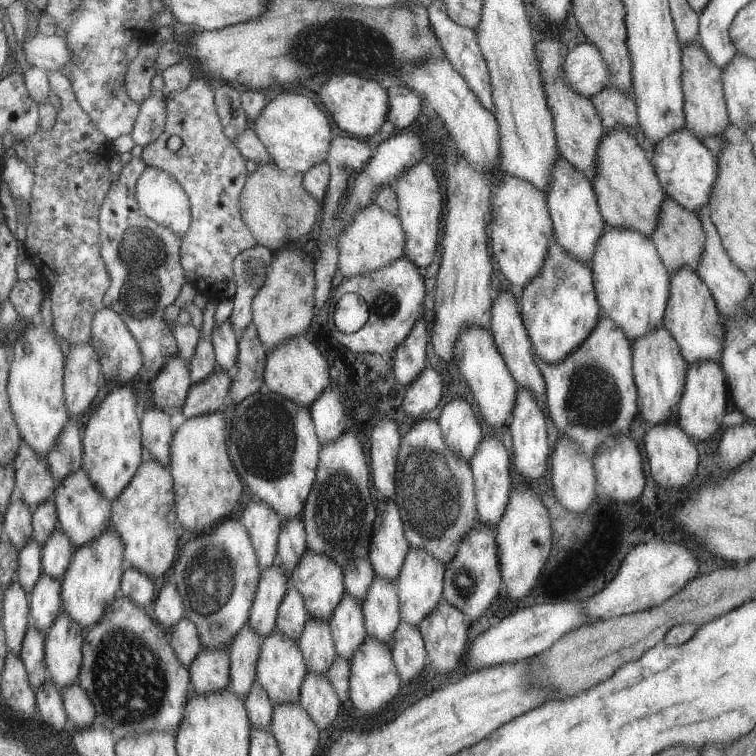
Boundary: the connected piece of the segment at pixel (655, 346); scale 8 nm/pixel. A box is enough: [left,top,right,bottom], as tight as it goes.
[631,326,688,425]

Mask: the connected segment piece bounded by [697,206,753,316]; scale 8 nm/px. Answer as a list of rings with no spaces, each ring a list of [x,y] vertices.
[[[702,207],[698,216],[700,222],[702,222],[702,228],[704,228],[704,232],[706,232],[706,246],[704,246],[702,256],[700,256],[702,260],[698,262],[697,274],[704,280],[706,286],[708,286],[718,311],[721,314],[732,316],[738,308],[742,308],[746,314],[750,313],[749,304],[753,296],[753,279],[746,276],[744,272],[740,272],[740,270],[732,264],[728,252],[726,252],[722,245],[717,229],[712,223],[711,212],[708,210],[708,207]]]

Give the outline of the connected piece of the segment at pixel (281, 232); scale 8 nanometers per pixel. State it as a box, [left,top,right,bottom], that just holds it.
[239,161,321,252]

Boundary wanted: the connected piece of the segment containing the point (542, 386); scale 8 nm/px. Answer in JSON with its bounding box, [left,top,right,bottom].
[490,290,546,407]

